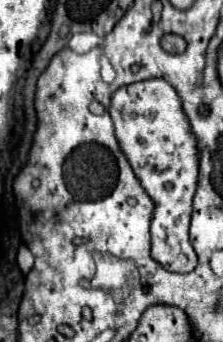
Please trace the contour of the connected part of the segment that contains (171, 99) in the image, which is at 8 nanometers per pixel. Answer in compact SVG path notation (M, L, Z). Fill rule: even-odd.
M161 78L121 86L111 96L109 116L115 124L115 136L121 150L141 180L141 186L157 204L151 222L153 260L179 274L191 272L197 266L197 254L189 244L189 220L197 188L199 150L175 88Z

